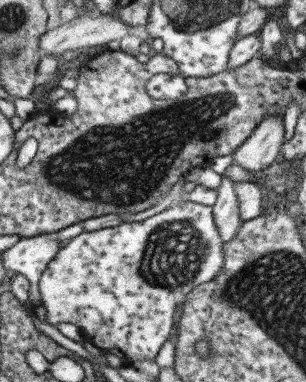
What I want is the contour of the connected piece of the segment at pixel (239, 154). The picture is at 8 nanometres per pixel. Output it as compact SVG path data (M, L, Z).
M266 115L244 144L233 152L233 163L250 172L260 172L276 160L283 142L283 116Z

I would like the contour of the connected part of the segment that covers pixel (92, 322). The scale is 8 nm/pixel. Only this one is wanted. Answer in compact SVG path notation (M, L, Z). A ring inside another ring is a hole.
M184 199L183 202L174 206L160 214L146 218L136 222L122 222L120 226L112 226L112 228L102 228L94 232L84 231L68 241L58 250L58 254L52 258L53 262L44 270L39 281L39 290L41 295L41 306L45 309L46 323L56 326L60 322L72 322L79 327L85 335L86 340L103 352L110 352L114 356L118 356L122 360L122 364L130 363L135 360L156 358L162 346L168 341L170 332L176 322L175 310L184 305L189 293L192 293L197 287L205 285L218 277L224 267L224 251L222 251L224 241L218 233L218 227L214 223L214 215L212 215L212 206L204 206L197 202Z

